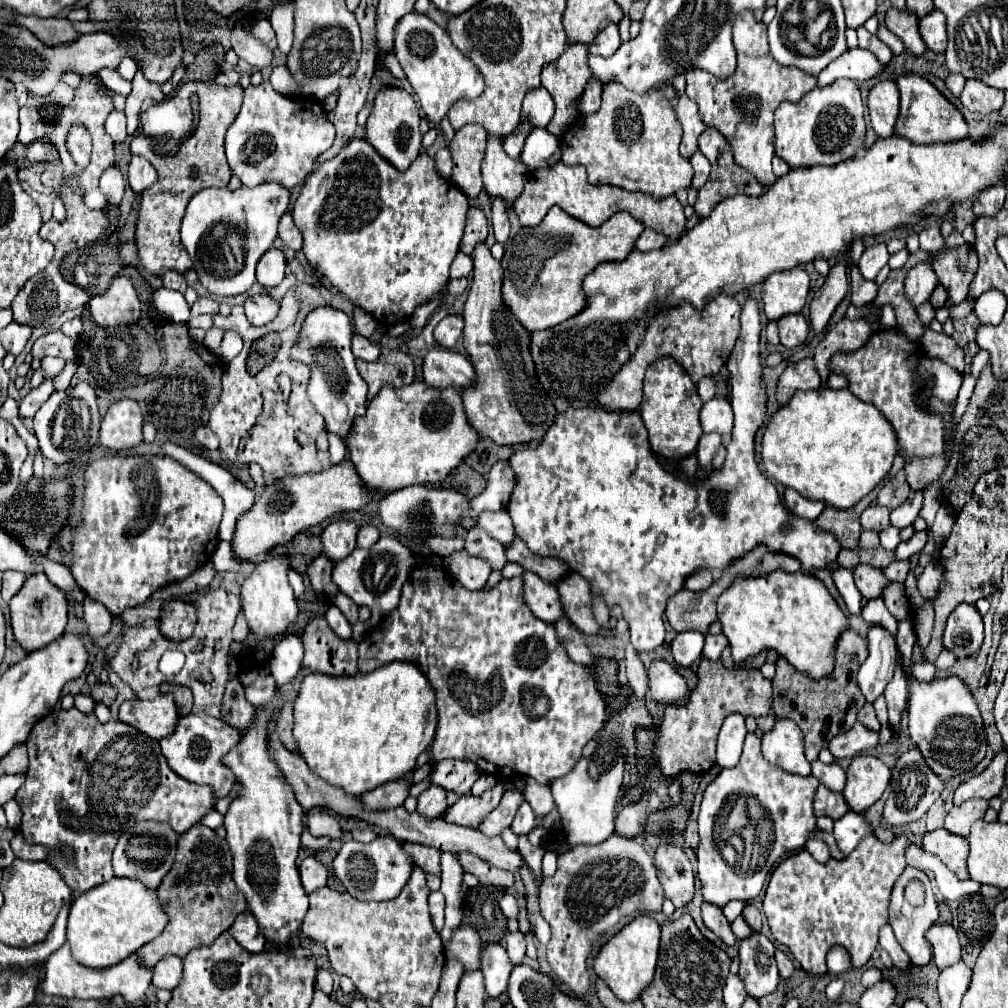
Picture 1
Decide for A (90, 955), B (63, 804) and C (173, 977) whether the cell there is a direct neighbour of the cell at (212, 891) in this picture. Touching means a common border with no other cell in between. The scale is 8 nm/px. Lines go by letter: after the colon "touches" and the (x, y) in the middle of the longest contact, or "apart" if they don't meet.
A: touches (163, 927)
B: touches (189, 829)
C: touches (164, 956)

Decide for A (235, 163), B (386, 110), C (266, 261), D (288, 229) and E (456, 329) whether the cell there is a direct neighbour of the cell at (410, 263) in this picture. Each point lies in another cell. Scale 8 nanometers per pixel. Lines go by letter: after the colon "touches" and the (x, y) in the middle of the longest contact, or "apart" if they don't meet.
A: touches (309, 174)
B: touches (385, 158)
C: apart
D: touches (298, 229)
E: apart

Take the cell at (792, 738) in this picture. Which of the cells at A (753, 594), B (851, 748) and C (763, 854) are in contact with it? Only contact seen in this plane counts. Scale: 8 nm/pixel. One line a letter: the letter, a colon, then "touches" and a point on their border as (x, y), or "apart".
A: apart
B: apart
C: touches (778, 767)

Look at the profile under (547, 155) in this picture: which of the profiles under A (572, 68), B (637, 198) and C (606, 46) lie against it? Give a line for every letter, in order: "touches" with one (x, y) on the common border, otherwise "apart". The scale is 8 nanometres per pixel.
A: touches (552, 133)
B: touches (545, 167)
C: apart

